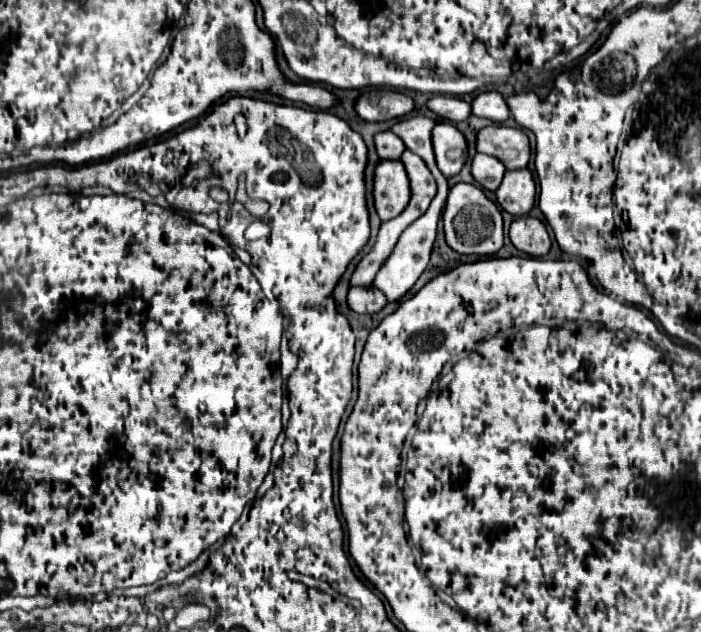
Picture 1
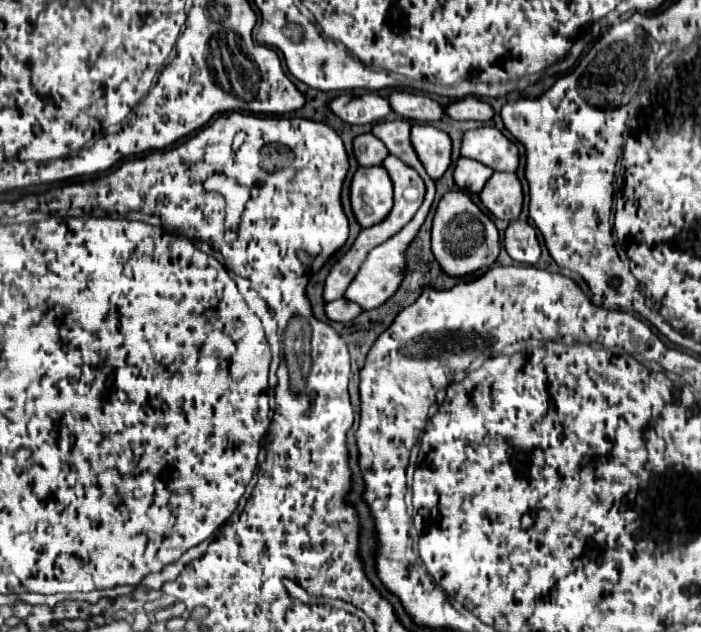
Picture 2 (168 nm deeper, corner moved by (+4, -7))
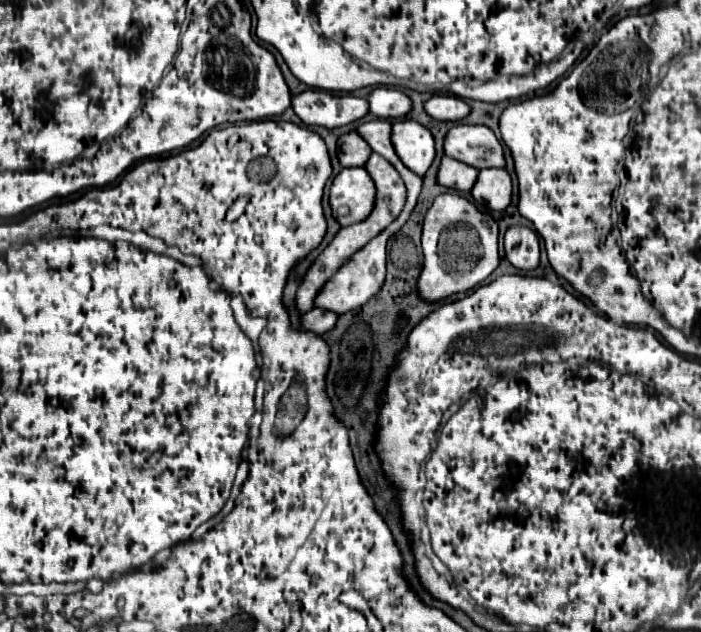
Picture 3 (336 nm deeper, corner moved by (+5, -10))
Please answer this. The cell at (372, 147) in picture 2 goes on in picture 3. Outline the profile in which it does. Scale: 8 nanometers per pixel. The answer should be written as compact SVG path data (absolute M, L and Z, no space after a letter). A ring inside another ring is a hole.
M356 131L342 135L338 147L340 147L338 159L342 167L364 167L366 159L370 159L372 155L372 149L368 147L368 143Z

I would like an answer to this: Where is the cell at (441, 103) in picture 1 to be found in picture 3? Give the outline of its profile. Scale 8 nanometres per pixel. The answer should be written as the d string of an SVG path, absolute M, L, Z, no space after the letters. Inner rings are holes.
M378 87L368 95L370 113L382 119L406 117L412 111L412 99L398 89Z

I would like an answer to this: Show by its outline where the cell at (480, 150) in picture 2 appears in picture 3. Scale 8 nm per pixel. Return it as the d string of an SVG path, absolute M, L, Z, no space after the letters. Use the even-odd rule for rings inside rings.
M456 125L448 131L444 151L448 157L476 169L506 167L504 149L486 125Z

